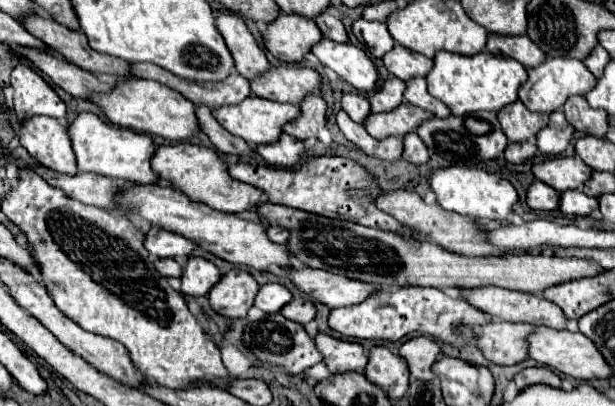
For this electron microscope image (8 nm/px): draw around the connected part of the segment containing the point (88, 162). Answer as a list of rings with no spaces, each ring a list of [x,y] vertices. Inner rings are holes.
[[[92,112],[80,114],[68,126],[68,134],[72,138],[72,146],[74,146],[74,152],[76,152],[78,170],[96,172],[96,174],[102,174],[102,176],[110,176],[110,178],[130,182],[130,184],[168,186],[168,182],[164,182],[150,166],[150,160],[154,156],[156,146],[154,146],[154,140],[148,134],[132,132],[132,130],[120,128],[120,126],[108,126],[106,122],[102,122]]]

